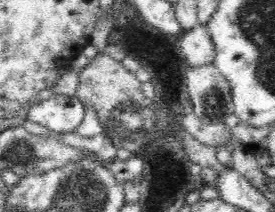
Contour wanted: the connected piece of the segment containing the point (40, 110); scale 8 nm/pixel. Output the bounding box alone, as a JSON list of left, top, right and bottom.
[26,95,86,133]

